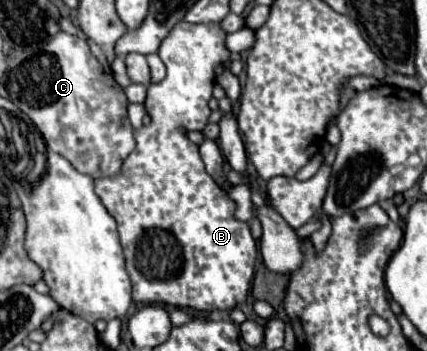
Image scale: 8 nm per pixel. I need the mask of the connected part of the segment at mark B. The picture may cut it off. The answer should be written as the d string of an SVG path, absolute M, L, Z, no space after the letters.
M180 21L170 31L170 35L162 41L158 49L158 55L164 61L168 75L162 81L148 85L148 97L144 103L148 115L152 117L152 123L148 127L134 129L136 149L124 159L120 173L94 181L96 195L102 199L104 207L118 223L134 301L214 311L236 309L248 297L256 261L256 241L250 235L250 227L234 219L234 203L206 173L198 145L194 145L186 137L188 131L202 131L208 123L208 101L216 83L214 67L226 61L230 55L224 45L224 37L226 33L218 27L218 23L194 25Z

